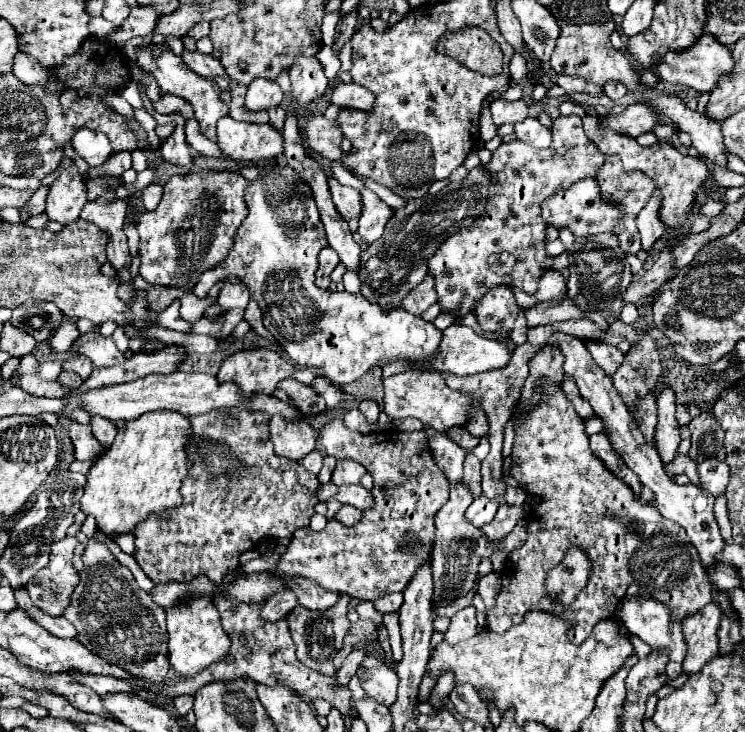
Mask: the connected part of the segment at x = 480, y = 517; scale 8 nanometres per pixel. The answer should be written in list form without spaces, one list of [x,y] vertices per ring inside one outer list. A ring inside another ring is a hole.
[[[480,494],[466,510],[466,518],[474,526],[484,526],[496,516],[496,510],[498,510],[498,500],[488,500],[484,494]]]

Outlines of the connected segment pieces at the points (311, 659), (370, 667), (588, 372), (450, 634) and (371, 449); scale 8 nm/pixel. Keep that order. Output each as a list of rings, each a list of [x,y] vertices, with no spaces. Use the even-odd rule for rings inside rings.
[[[344,596],[326,612],[314,612],[314,610],[304,608],[304,606],[296,606],[294,614],[288,616],[290,634],[292,634],[292,640],[298,648],[296,654],[298,654],[298,660],[304,666],[308,666],[312,670],[318,670],[320,674],[326,674],[326,676],[336,674],[336,668],[334,668],[332,660],[338,654],[338,650],[342,648],[342,640],[346,636],[346,630],[350,628],[350,620],[346,618],[346,610],[348,610],[348,600]]]
[[[366,656],[358,668],[358,678],[364,688],[364,692],[374,698],[380,704],[392,706],[396,698],[396,686],[398,686],[398,676],[394,674],[392,668],[384,666],[382,660],[374,656]]]
[[[558,334],[558,340],[560,340],[560,346],[562,346],[562,354],[566,358],[564,362],[564,372],[568,376],[574,378],[574,382],[578,384],[580,388],[580,396],[584,400],[590,402],[594,414],[604,422],[606,426],[606,436],[608,440],[612,442],[614,450],[622,456],[624,464],[640,478],[640,482],[644,486],[648,486],[652,492],[654,492],[654,500],[656,500],[656,506],[660,510],[660,514],[666,518],[666,520],[672,520],[676,524],[680,524],[686,532],[688,532],[688,538],[690,542],[694,544],[694,548],[698,550],[700,554],[700,560],[704,566],[712,566],[712,564],[718,564],[714,554],[718,554],[718,550],[722,550],[724,546],[724,538],[720,536],[720,528],[716,524],[716,518],[714,518],[714,496],[704,490],[704,488],[698,488],[694,484],[688,484],[688,486],[680,486],[676,484],[662,468],[662,460],[658,458],[658,452],[654,450],[654,446],[642,436],[638,424],[634,422],[634,418],[630,416],[626,404],[618,398],[614,386],[612,386],[612,378],[604,374],[604,370],[592,360],[590,352],[586,350],[584,342],[578,340],[578,338],[568,338],[568,336],[560,336]]]
[[[468,606],[468,608],[460,610],[450,620],[448,630],[444,632],[444,640],[448,644],[456,644],[456,642],[462,642],[462,640],[472,638],[476,632],[478,632],[478,626],[476,626],[476,610],[474,610],[474,606]]]
[[[336,418],[324,426],[322,446],[326,454],[338,460],[352,458],[372,474],[374,504],[362,512],[362,520],[354,526],[330,520],[320,532],[300,528],[294,534],[288,552],[282,554],[278,568],[272,574],[260,572],[238,578],[226,588],[230,598],[238,598],[240,602],[260,602],[286,588],[284,578],[310,578],[326,590],[374,602],[382,596],[404,592],[418,566],[430,562],[430,550],[436,540],[434,514],[448,498],[448,480],[430,454],[426,434],[422,430],[360,434],[348,430],[342,418]]]

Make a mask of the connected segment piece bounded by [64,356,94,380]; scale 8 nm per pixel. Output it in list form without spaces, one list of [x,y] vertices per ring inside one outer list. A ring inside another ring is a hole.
[[[76,356],[76,358],[72,358],[72,360],[68,360],[64,364],[64,370],[74,370],[76,374],[80,374],[86,380],[92,374],[94,366],[92,366],[92,362],[86,356]]]

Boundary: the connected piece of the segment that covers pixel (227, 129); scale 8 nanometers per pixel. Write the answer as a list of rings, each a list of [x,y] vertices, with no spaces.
[[[230,116],[218,122],[218,144],[232,160],[274,158],[284,152],[284,138],[274,126],[238,122]]]

